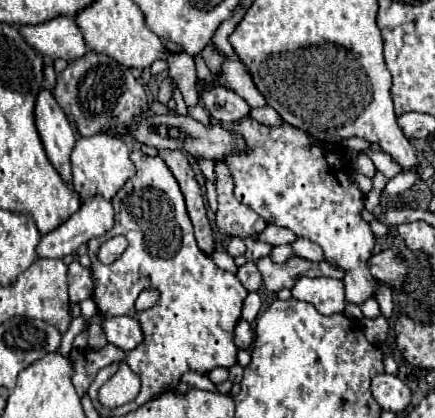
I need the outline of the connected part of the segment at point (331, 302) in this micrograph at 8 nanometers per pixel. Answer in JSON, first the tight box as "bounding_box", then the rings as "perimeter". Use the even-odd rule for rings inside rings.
{"bounding_box":[292,276,344,316],"perimeter":[[[302,276],[292,288],[292,296],[302,302],[310,302],[318,312],[326,316],[338,314],[344,310],[344,284],[336,278],[310,278]]]}

